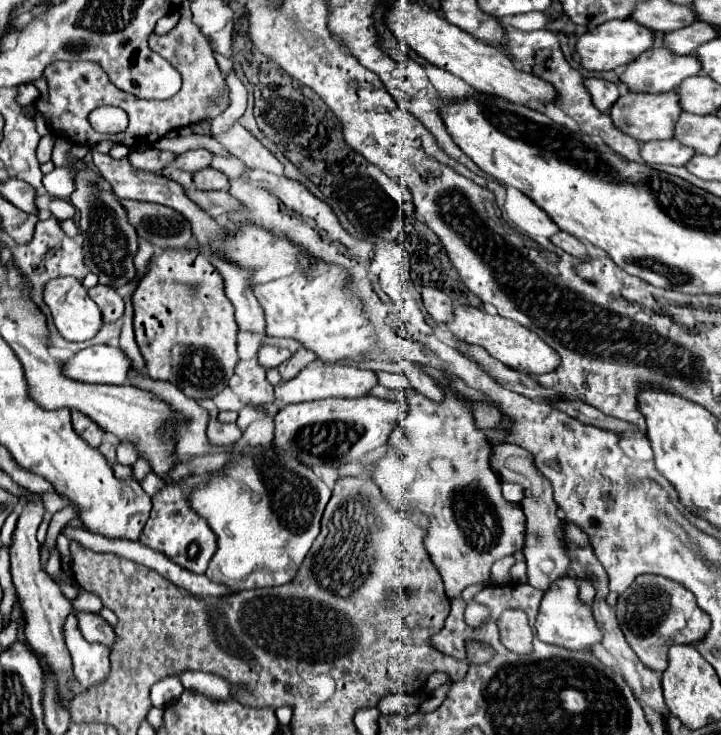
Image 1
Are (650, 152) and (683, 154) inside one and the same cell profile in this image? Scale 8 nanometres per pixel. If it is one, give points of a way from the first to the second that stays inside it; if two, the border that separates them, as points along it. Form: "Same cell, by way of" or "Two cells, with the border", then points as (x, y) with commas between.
Same cell, by way of (675, 161)

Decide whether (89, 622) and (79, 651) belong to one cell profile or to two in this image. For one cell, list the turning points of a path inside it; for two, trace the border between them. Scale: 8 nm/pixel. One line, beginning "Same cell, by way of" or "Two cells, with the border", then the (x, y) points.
Two cells, with the border (76, 612), (79, 628), (84, 639), (92, 643), (105, 645), (110, 651)

